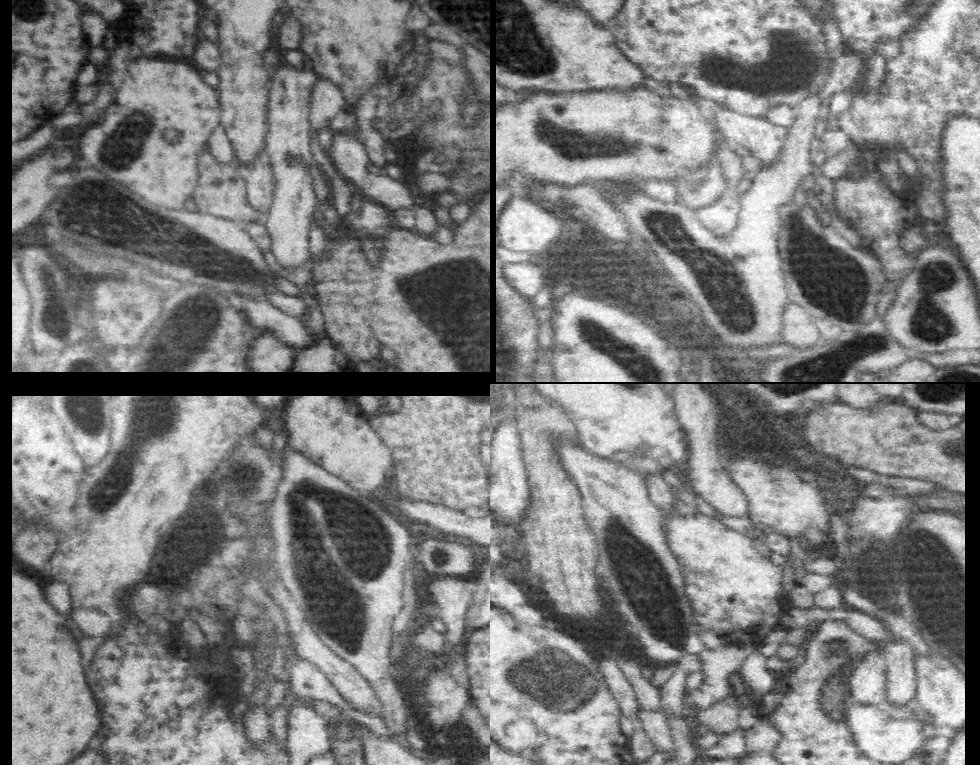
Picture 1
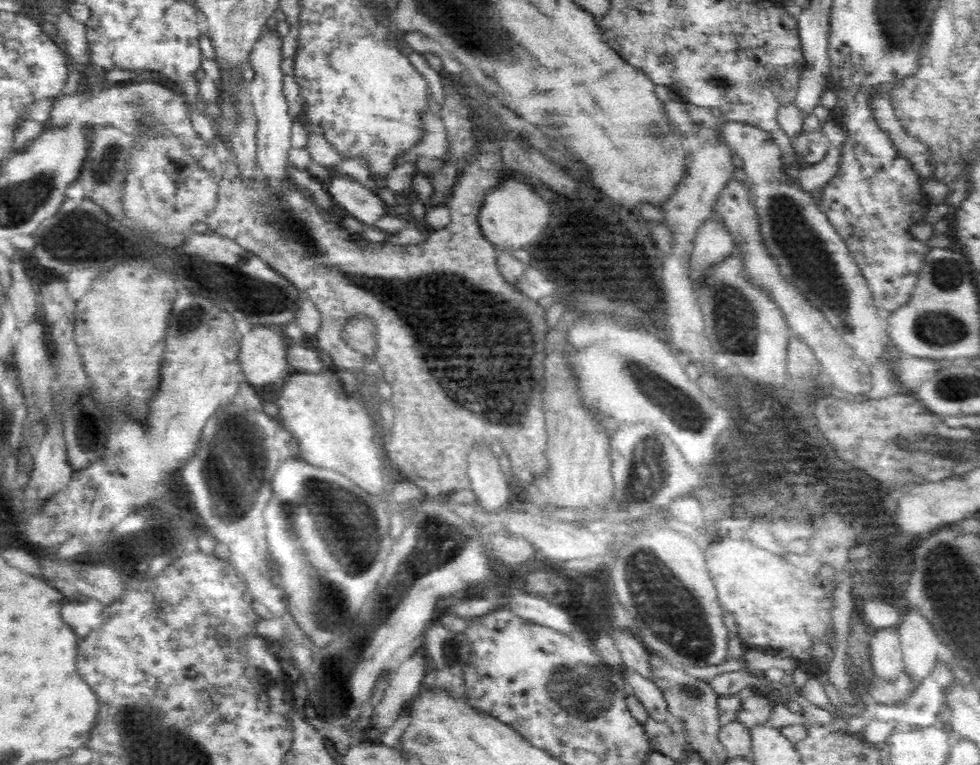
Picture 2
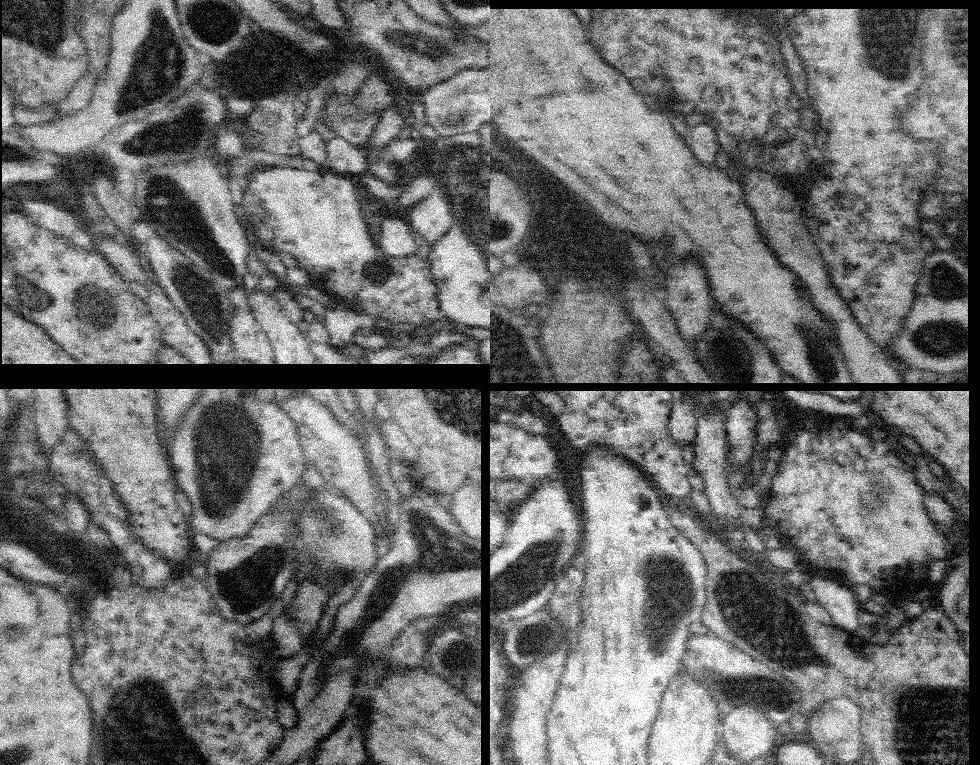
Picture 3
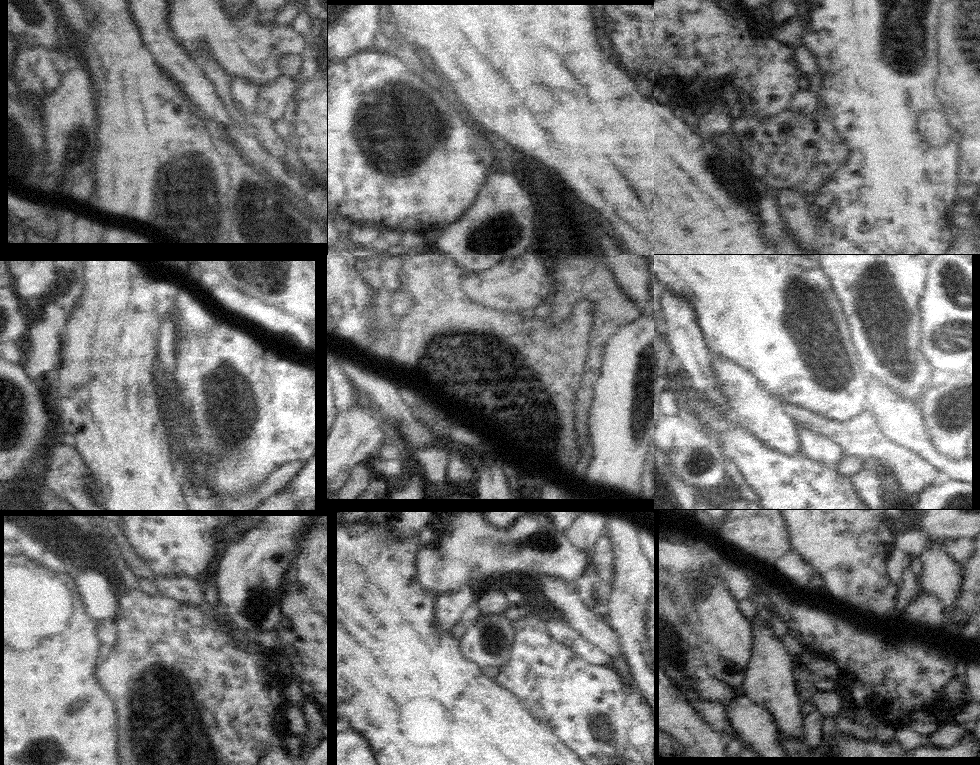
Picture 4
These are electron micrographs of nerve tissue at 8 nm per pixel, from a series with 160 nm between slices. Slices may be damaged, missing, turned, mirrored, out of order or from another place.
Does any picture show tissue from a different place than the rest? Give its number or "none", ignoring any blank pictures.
none

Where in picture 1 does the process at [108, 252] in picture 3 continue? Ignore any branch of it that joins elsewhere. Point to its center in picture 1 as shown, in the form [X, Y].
[656, 724]

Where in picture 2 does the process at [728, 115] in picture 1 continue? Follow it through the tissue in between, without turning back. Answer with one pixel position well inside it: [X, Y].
[794, 230]

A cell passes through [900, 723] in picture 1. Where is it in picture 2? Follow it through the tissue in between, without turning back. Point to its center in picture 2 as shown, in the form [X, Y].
[920, 754]

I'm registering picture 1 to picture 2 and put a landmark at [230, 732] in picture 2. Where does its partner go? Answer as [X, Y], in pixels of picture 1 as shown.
[241, 745]

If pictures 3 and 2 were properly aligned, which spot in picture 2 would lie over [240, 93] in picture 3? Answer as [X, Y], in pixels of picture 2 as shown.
[729, 494]

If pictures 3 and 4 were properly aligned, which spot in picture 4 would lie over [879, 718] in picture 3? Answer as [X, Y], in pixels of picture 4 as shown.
[386, 344]

